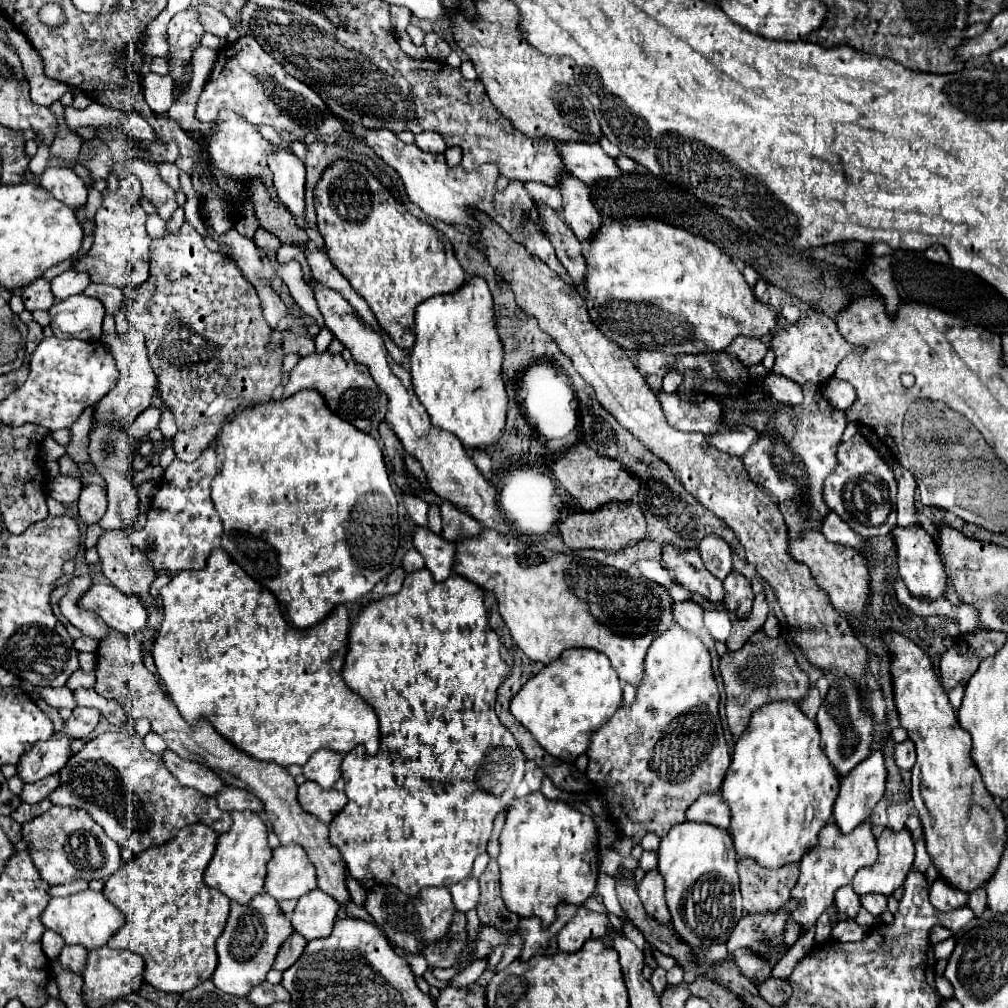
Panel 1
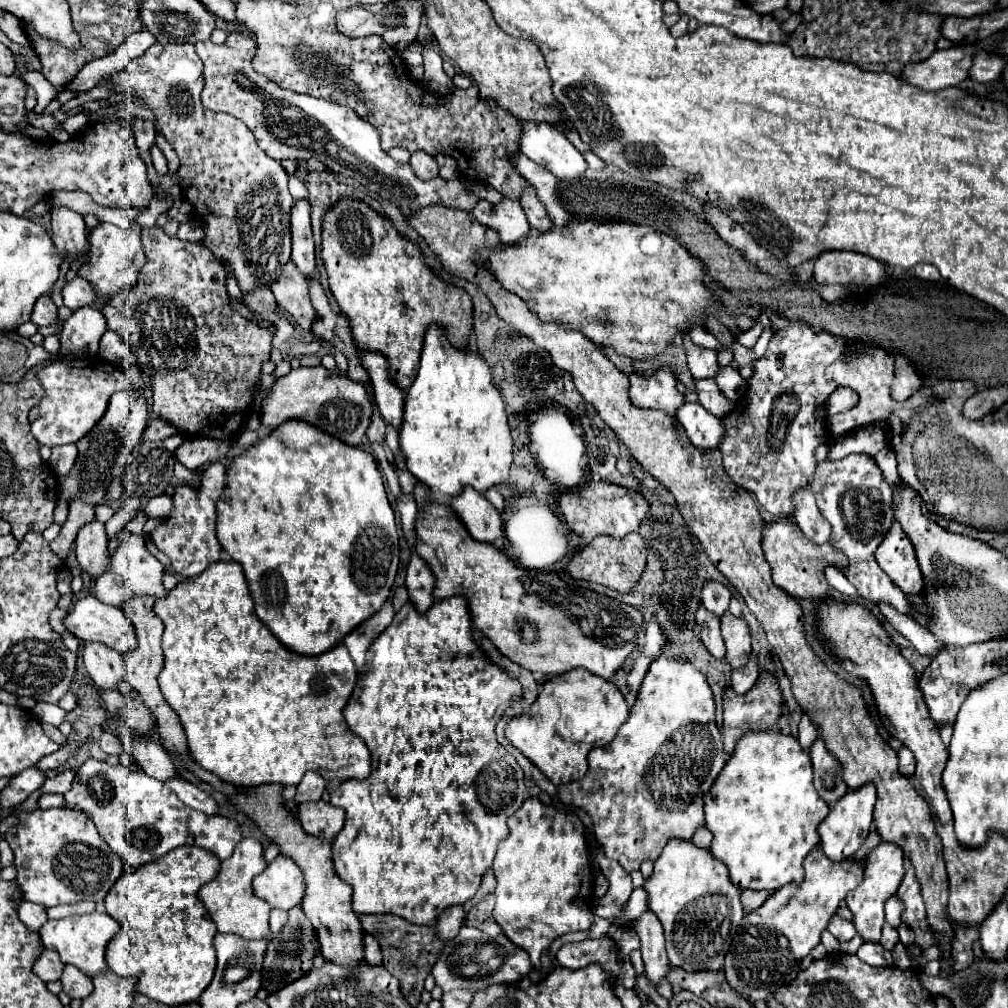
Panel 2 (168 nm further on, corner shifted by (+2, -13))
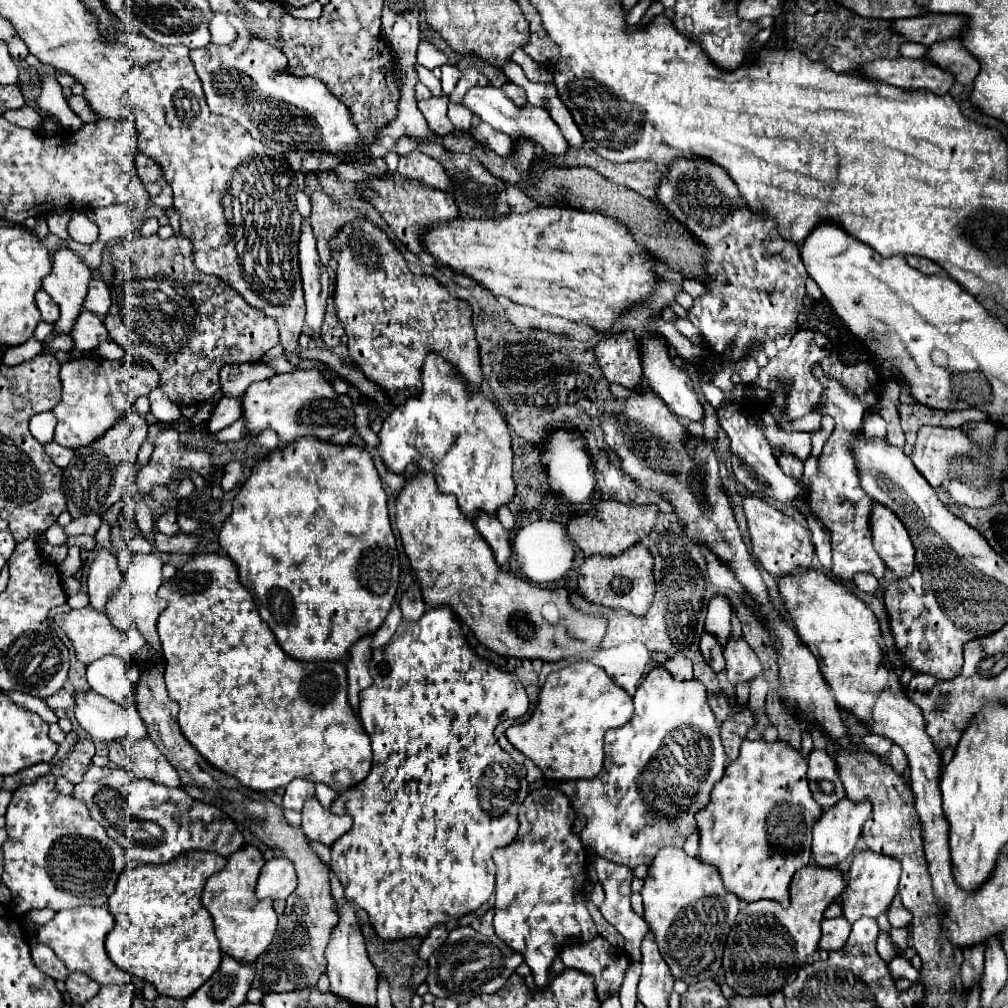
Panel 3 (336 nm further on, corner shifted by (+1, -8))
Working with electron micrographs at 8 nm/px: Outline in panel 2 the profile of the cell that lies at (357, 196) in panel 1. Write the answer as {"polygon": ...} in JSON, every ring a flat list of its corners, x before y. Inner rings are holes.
{"polygon":[[341,199,341,203,335,203,325,213,321,259,323,259,327,275,329,275,331,293,335,297,341,313,349,321,351,335,353,335,353,341,357,343,357,349,383,353,389,363,389,375,399,389,403,389,403,391,409,389,417,375,423,337,431,323,441,325,449,343,455,349,467,349,469,335,473,329,471,297,463,289,457,289,455,285,447,285,431,269,427,269,419,247,415,245,415,255,413,255,409,239,401,237,397,233,397,229,391,225,391,221,387,221,379,213,375,213,363,201]]}

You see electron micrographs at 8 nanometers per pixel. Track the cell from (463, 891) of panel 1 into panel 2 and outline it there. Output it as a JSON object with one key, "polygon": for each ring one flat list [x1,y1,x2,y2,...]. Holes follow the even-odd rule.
{"polygon":[[449,907,449,911,443,911,437,917,437,933,435,933,437,939,443,939,443,941,453,939,461,929,463,919,465,919,465,913,461,907]]}

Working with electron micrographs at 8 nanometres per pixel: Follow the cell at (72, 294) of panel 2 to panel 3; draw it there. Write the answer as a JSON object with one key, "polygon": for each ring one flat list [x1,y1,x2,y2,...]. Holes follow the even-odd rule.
{"polygon":[[92,278,90,286,88,286,88,294,84,298,84,310,90,310,98,316,106,316,108,308,110,308,110,292,108,286,102,280]]}

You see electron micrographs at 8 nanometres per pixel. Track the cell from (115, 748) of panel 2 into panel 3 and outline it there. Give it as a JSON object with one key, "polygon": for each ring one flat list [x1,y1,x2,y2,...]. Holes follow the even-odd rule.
{"polygon":[[114,740,114,742,108,744,108,750,110,750,110,760,112,760,114,764,122,766,122,760,124,760,124,756,126,756,124,746,122,746,118,740]]}

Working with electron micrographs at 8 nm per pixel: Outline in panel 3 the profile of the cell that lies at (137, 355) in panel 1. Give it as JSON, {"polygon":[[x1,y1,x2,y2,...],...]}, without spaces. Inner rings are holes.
{"polygon":[[132,406,104,436,76,450,62,478,66,506,72,518,84,514,104,514,112,504,116,504,122,498,126,486,130,486,134,480,136,456,142,442,146,440,146,434,148,434,146,418,136,412,136,406]]}

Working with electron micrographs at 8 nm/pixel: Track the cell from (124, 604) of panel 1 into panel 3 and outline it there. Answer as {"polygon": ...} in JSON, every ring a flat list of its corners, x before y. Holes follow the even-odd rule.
{"polygon":[[84,606,80,610,70,610,66,614,56,614,54,616,54,622,72,640,72,644,76,648,76,656,84,664,90,664,90,662,94,662,96,658,100,658,104,654,116,654,116,656,124,658,126,662,132,662,134,660,134,654,146,644,146,640,138,634,138,628,136,626,130,626,128,630,118,630,104,612,98,612,92,606]]}

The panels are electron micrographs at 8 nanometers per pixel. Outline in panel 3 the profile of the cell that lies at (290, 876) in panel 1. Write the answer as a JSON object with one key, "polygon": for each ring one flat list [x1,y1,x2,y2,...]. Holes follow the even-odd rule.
{"polygon":[[272,858,260,870,256,882,256,896,286,900,288,894,294,892,294,888,296,888,296,872,292,862,286,858]]}

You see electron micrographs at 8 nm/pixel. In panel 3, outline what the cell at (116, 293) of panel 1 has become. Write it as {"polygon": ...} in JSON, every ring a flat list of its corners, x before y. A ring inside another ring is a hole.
{"polygon":[[112,340,102,342,102,346,98,346,96,352,98,352,98,356,102,356,102,358,106,358,106,360,126,358,126,352,124,352,120,346,116,346,116,342,112,342]]}

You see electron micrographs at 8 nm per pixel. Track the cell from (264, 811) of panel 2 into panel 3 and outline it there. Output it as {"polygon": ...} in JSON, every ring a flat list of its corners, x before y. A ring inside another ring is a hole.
{"polygon":[[344,898,342,906,336,908,338,924,330,934,330,942,326,946,326,960,328,960,328,976,330,976,330,990,354,1004,360,1006,374,1006,376,1004,376,980,378,972,366,954,366,940,358,926,358,918,354,912,354,904]]}

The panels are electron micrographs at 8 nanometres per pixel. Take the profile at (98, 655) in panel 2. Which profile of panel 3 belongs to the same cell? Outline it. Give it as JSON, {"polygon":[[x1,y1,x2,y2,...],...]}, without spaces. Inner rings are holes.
{"polygon":[[102,656,88,666,86,678,96,694,122,706,136,706,134,684,128,680,126,672,128,664,122,662,122,658]]}

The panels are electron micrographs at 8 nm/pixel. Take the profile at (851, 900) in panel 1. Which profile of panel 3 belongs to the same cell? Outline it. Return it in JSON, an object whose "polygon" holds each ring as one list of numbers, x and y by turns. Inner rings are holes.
{"polygon":[[832,918,822,922,822,938,820,948,822,950,840,950,846,944,846,938,850,936,852,926,846,922,846,918]]}

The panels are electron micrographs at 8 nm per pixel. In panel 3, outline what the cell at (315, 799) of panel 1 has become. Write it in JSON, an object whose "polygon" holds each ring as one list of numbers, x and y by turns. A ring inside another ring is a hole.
{"polygon":[[316,796,306,798,302,808,302,830,310,840,318,840,330,846,336,838,346,834,352,826,350,816,338,816,324,808]]}

